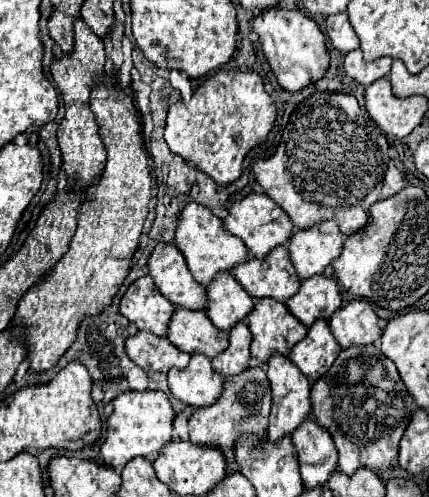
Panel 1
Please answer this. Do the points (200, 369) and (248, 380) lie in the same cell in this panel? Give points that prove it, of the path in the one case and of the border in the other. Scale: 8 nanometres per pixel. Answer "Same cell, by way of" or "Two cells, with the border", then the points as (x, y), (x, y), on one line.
Two cells, with the border (194, 410), (200, 409), (201, 407), (210, 407), (211, 405), (218, 403), (219, 397), (221, 397), (221, 395), (223, 394), (226, 378)

